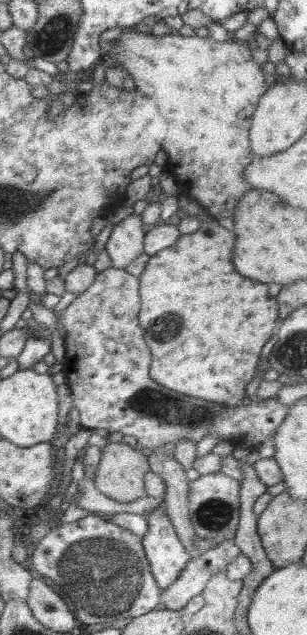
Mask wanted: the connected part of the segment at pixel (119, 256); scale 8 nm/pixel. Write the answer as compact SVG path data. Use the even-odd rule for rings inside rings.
M135 213L114 224L106 243L113 267L124 269L132 260L144 254L144 233L141 216Z

